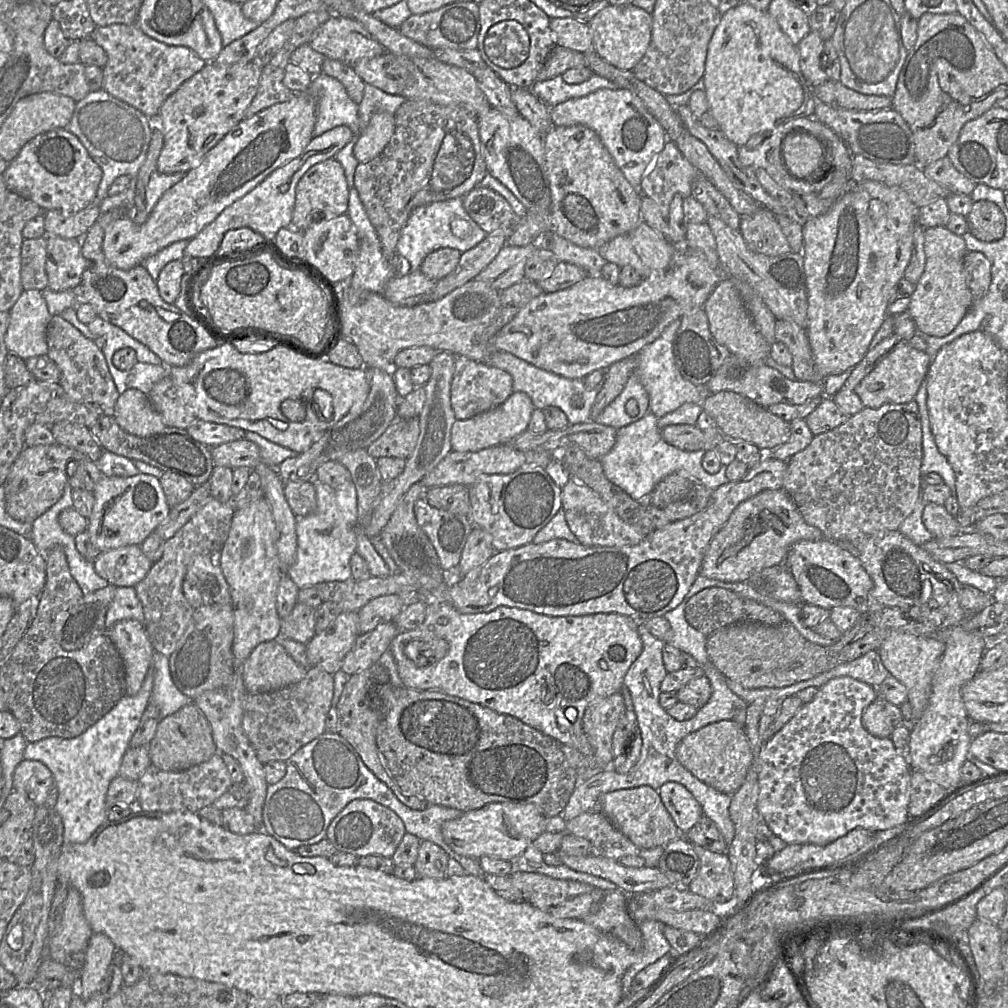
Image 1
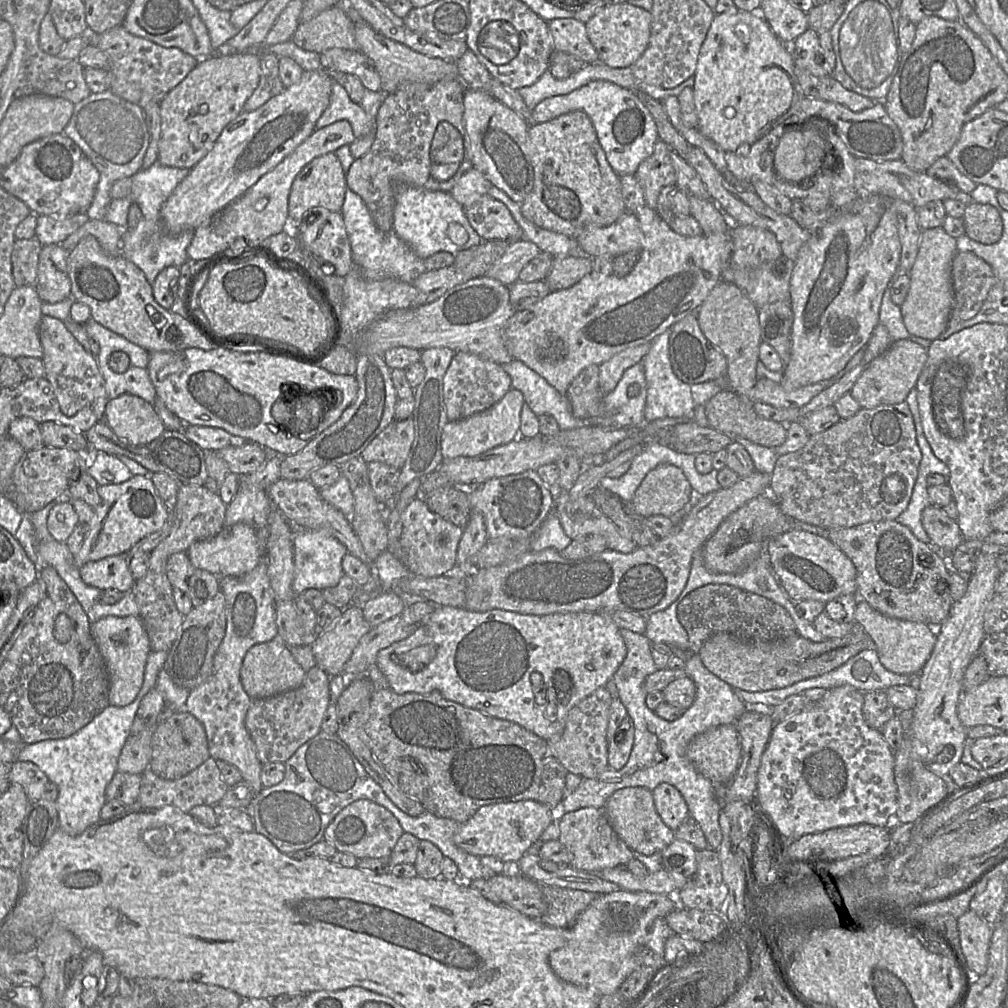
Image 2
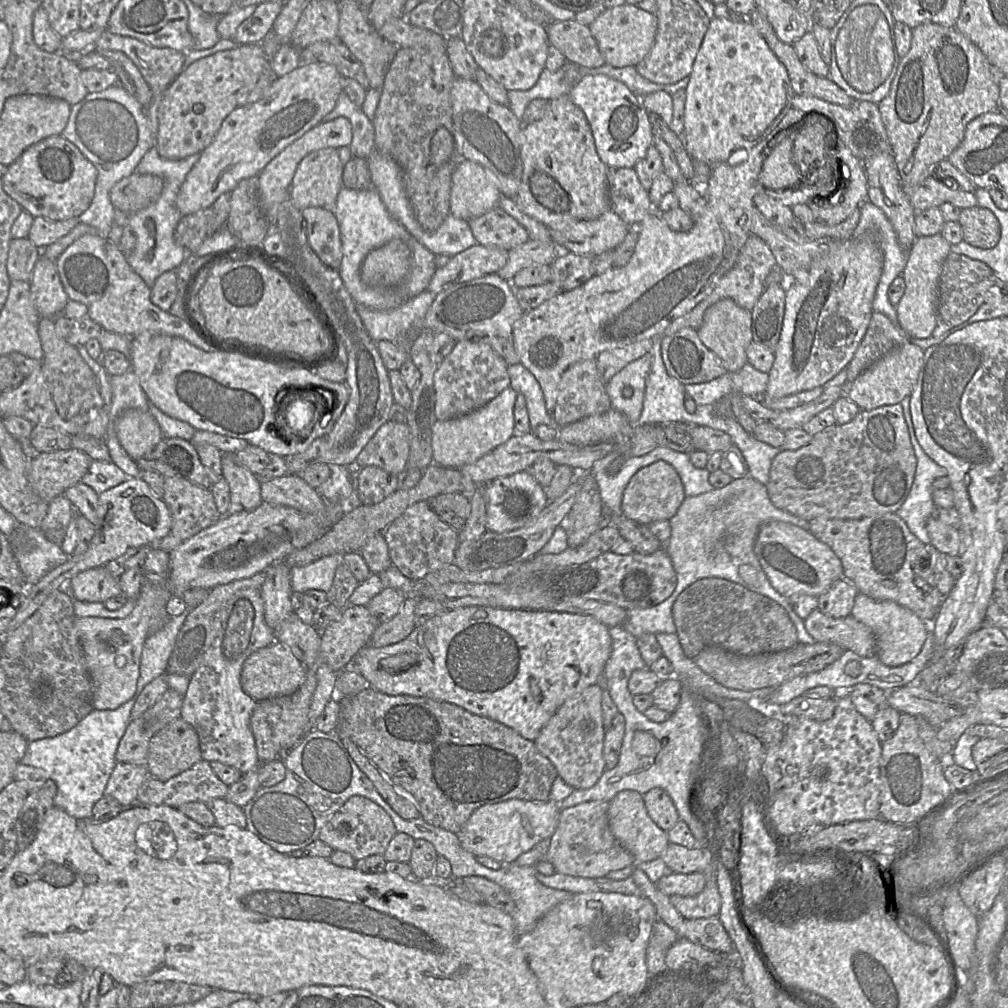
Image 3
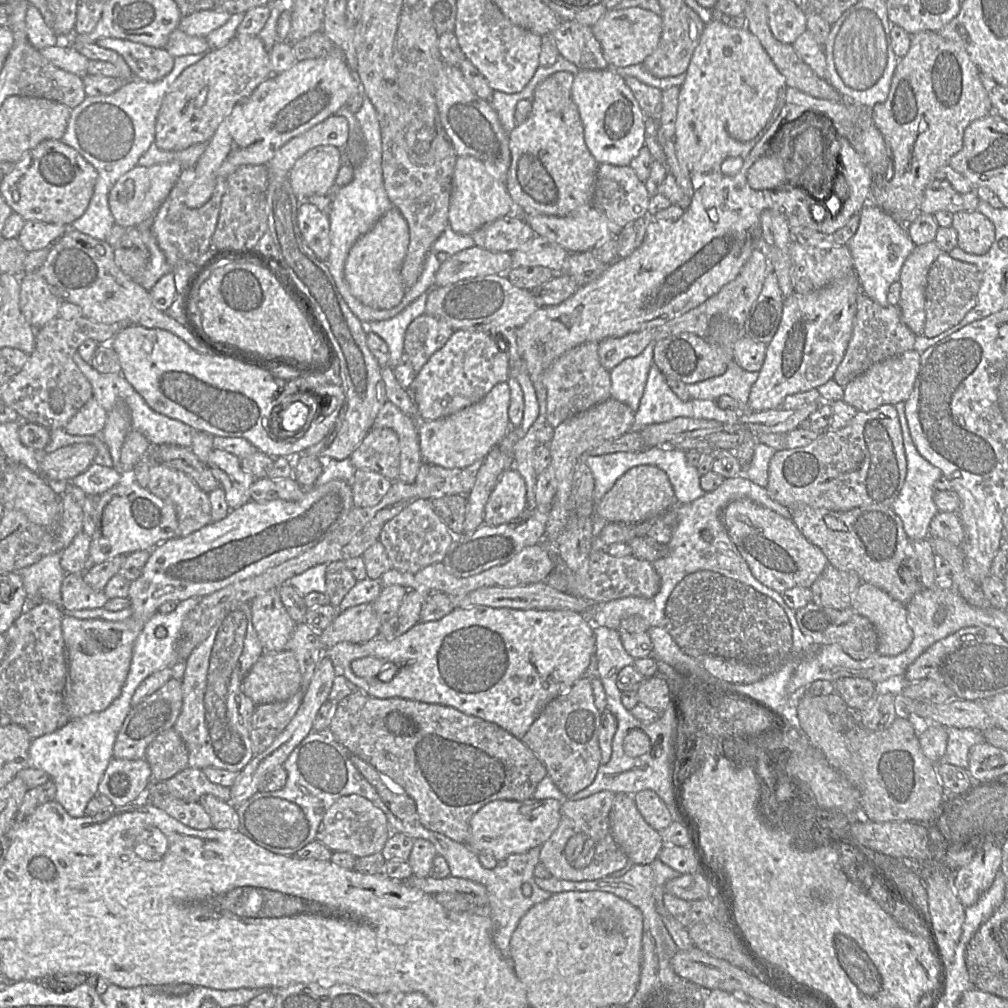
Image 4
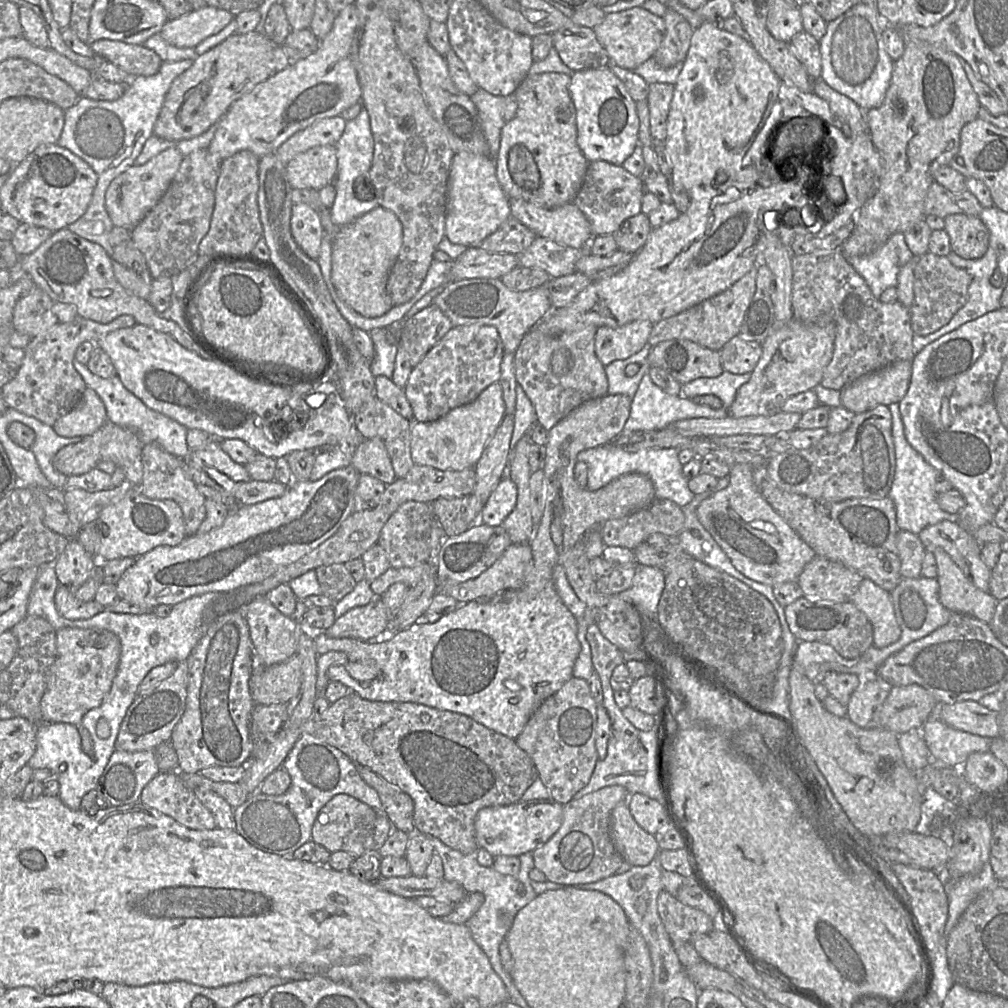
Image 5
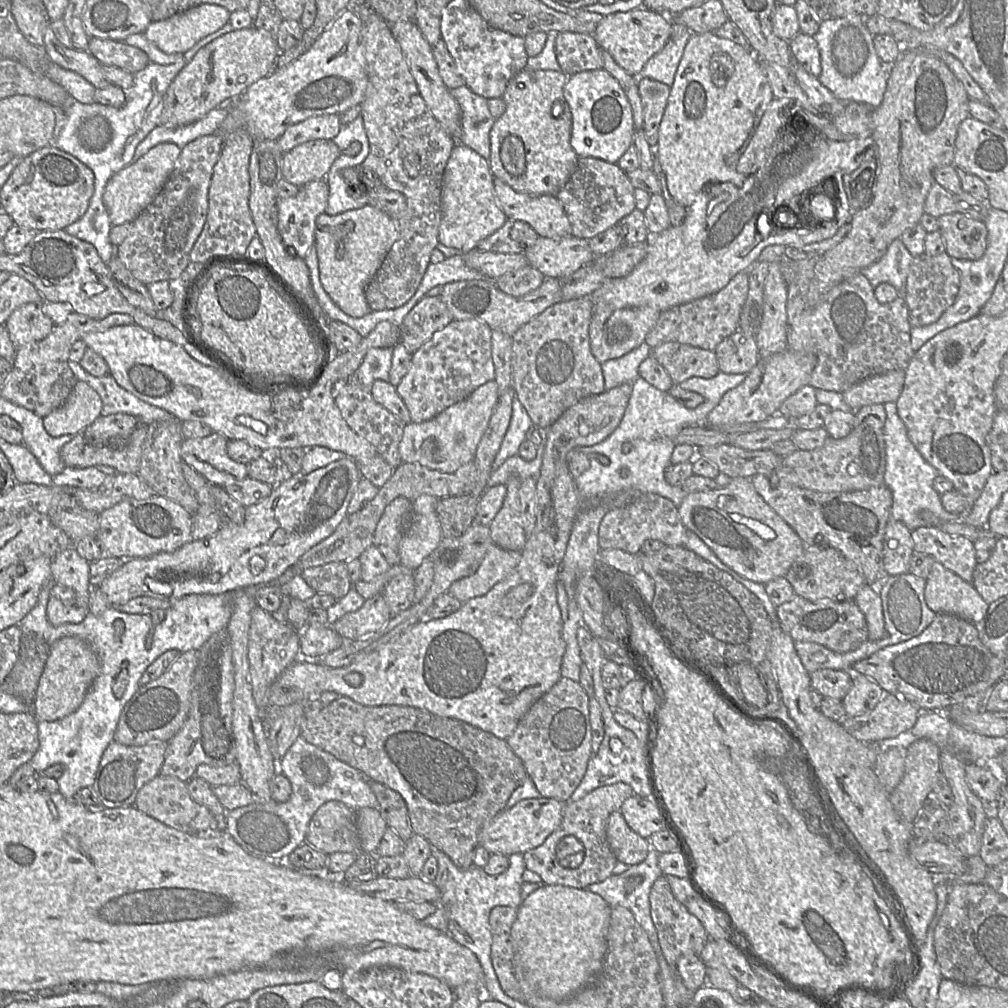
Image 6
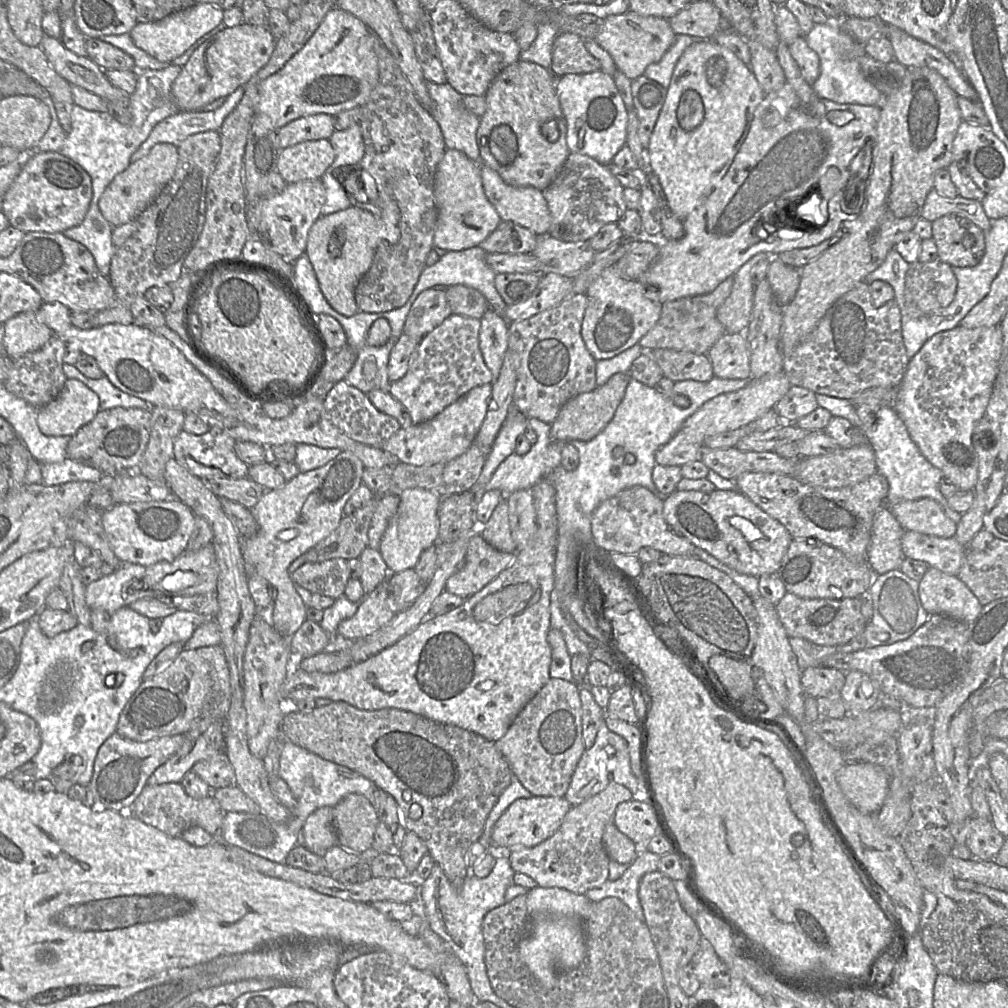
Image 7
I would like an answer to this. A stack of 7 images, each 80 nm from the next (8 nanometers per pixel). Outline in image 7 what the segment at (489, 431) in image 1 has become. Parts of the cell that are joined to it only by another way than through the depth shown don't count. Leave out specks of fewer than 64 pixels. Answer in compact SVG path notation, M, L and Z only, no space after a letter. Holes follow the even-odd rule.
M491 383L472 388L430 420L400 428L380 449L392 454L396 461L413 466L446 462L460 456L474 443L486 416L491 393Z

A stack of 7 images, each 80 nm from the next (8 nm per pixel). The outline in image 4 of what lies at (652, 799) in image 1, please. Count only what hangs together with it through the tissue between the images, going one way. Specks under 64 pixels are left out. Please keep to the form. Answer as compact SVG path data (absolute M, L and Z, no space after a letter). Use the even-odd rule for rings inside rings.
M616 793L609 814L613 840L634 865L649 865L665 846L659 831L653 829L638 811L633 795Z

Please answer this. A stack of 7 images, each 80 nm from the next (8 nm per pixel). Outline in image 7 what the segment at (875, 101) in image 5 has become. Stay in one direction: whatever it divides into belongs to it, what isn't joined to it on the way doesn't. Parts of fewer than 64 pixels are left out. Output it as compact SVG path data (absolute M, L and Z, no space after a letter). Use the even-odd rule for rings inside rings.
M830 20L824 24L815 24L806 35L806 42L818 54L820 60L820 75L812 85L819 98L840 104L878 106L880 108L881 92L868 82L861 72L860 59L866 55L864 45L842 31L839 21Z

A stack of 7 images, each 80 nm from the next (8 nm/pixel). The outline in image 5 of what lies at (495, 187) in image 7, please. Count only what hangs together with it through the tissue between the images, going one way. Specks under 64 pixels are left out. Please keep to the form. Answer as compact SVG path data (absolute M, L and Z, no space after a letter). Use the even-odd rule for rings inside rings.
M509 199L511 217L531 229L537 237L576 249L587 249L593 239L586 216L572 202L554 208Z

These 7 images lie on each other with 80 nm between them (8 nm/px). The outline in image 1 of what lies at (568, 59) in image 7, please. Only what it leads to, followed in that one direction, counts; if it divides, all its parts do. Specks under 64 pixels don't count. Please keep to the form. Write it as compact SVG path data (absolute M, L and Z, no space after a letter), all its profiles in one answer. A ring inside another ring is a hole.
M575 17L551 18L555 44L581 53L594 51L591 32L587 23Z

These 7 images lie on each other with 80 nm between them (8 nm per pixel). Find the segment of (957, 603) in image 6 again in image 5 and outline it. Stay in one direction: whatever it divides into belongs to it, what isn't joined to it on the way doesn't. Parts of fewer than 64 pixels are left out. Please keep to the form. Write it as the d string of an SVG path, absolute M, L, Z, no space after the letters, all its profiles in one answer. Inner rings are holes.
M942 548L933 551L937 565L939 600L952 613L974 617L989 623L995 613L997 600L977 588Z

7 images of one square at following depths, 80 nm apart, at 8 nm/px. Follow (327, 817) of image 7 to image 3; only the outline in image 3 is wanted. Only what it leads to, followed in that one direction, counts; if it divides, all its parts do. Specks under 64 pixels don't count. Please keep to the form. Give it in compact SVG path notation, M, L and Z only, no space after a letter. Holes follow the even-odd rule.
M352 796L324 824L318 839L334 851L349 853L357 861L375 854L383 855L397 833L392 819L378 804L364 796Z

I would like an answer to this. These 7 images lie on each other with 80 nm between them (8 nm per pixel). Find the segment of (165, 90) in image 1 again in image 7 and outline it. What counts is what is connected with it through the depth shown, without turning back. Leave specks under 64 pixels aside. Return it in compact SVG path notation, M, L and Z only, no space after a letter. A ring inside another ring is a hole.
M86 38L88 57L103 70L136 70L132 56L97 38Z

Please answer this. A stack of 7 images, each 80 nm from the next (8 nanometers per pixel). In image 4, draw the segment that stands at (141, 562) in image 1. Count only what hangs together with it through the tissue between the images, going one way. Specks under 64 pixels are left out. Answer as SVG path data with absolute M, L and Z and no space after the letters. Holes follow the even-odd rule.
M66 574L61 585L63 610L103 608L109 600L103 590L93 590L83 580L83 574Z

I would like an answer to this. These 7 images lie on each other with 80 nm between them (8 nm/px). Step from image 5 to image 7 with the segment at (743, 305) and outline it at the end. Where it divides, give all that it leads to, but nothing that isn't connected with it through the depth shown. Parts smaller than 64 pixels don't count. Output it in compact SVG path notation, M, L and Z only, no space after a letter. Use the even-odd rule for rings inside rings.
M733 276L721 282L713 291L662 303L661 314L653 326L638 342L645 351L672 349L695 354L707 354L708 350L726 332L717 319L717 309L730 295Z

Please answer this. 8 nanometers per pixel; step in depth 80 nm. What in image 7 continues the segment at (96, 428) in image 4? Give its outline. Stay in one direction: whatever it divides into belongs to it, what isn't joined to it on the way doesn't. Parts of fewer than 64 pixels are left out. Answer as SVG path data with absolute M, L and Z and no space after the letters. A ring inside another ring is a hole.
M67 379L59 395L38 409L37 424L46 436L73 436L100 411L98 395L84 383Z

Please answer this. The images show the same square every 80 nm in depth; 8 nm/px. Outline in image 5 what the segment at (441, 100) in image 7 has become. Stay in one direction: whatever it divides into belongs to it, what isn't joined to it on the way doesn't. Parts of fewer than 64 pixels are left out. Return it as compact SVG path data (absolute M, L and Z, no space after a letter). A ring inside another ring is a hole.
M479 88L470 98L478 111L489 147L489 156L494 159L500 146L501 131L506 123L503 118L503 109L507 97L492 95Z

